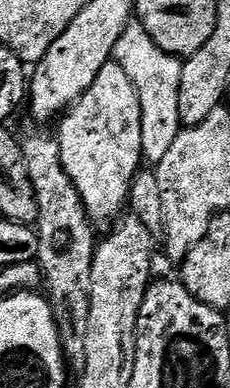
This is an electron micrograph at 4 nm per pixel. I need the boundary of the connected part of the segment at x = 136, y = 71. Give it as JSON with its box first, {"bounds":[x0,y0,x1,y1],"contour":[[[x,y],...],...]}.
{"bounds":[113,23,183,163],"contour":[[[138,23],[129,24],[125,27],[125,31],[121,31],[113,60],[122,67],[125,75],[129,75],[129,79],[133,79],[133,87],[139,96],[144,162],[157,163],[165,159],[169,147],[173,147],[173,139],[177,139],[177,135],[181,132],[177,95],[181,89],[183,61],[171,53],[161,51],[161,47],[153,43],[145,27]]]}

